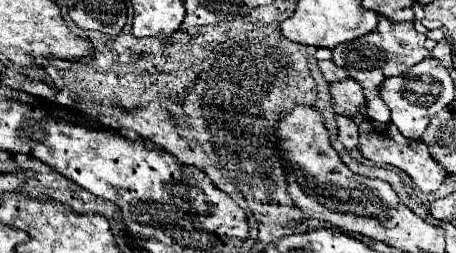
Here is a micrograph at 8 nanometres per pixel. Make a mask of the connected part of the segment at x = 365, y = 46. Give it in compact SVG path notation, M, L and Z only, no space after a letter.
M379 17L379 27L367 37L333 47L333 61L339 67L345 67L351 79L355 79L363 87L365 97L367 97L367 117L369 119L383 121L383 123L391 119L391 111L387 109L387 105L383 105L379 97L379 85L383 85L385 79L405 73L409 67L427 59L429 51L425 49L425 39L427 37L413 27L413 21L395 23L395 21L387 21L387 17Z

